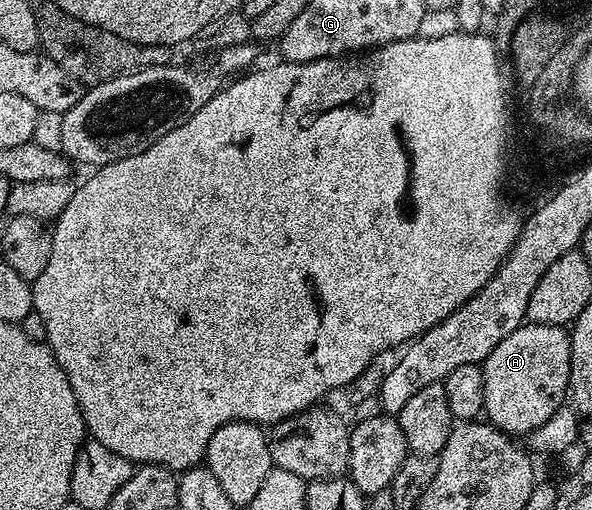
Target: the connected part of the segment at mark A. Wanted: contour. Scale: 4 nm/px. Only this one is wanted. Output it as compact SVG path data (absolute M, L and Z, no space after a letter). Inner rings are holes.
M526 322L511 337L503 337L495 349L485 358L481 367L483 373L484 418L494 427L510 436L528 436L530 432L543 425L555 411L566 402L569 390L569 370L571 369L571 335L565 327L552 327Z

